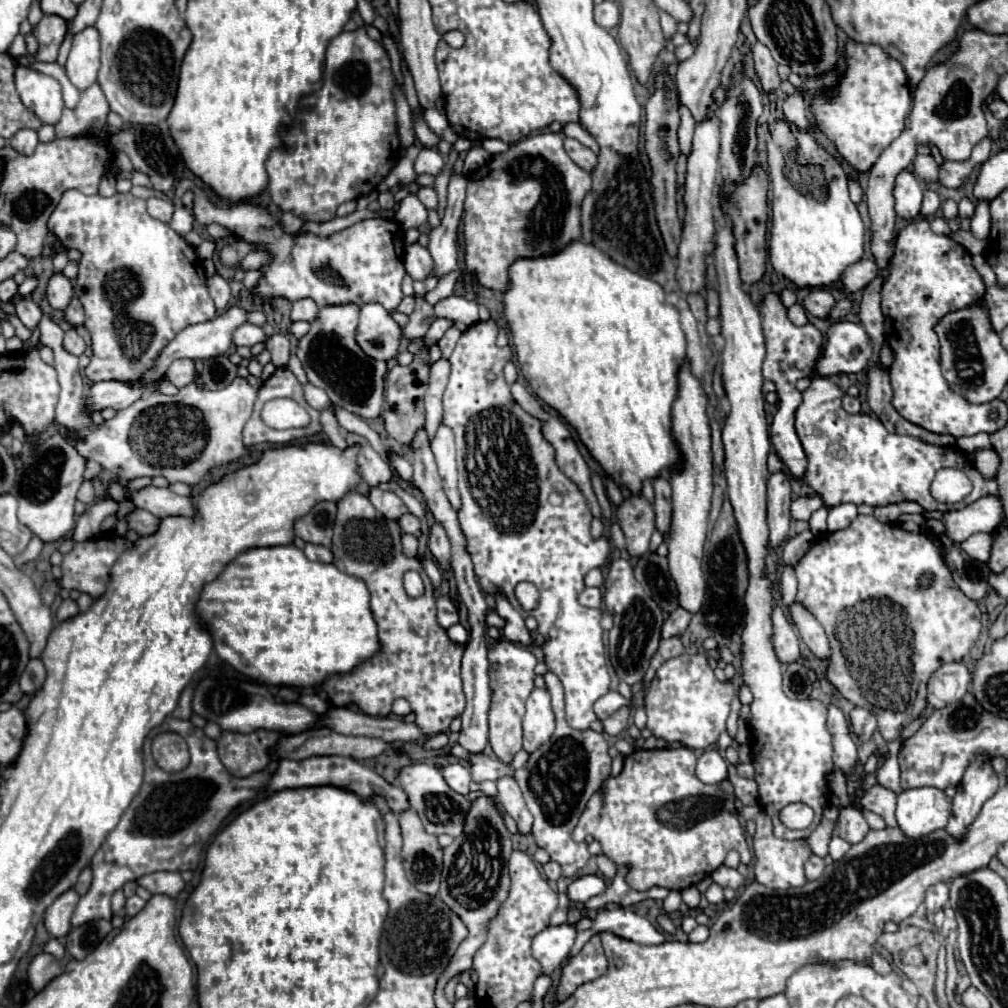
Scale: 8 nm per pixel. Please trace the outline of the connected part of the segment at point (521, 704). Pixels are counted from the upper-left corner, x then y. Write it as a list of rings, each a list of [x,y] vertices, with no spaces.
[[[501,640],[493,648],[489,648],[489,662],[491,662],[491,668],[495,668],[495,672],[489,670],[491,686],[493,686],[493,704],[489,712],[491,746],[493,746],[493,752],[503,762],[509,764],[513,756],[521,750],[521,718],[525,714],[525,700],[535,688],[533,678],[535,678],[537,658],[531,654],[529,648],[523,648],[509,640]]]

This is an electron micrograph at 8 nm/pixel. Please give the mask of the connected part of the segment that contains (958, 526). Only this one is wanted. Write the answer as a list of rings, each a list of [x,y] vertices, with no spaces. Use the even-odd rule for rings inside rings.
[[[983,496],[963,510],[947,512],[943,516],[945,528],[949,524],[949,536],[955,542],[963,542],[975,532],[993,532],[1003,520],[1003,504],[999,496]]]

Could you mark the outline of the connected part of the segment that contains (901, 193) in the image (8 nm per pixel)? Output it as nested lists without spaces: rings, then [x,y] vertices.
[[[905,168],[897,174],[895,188],[893,188],[893,198],[895,198],[897,216],[901,216],[905,220],[915,220],[919,216],[923,186],[911,170]]]

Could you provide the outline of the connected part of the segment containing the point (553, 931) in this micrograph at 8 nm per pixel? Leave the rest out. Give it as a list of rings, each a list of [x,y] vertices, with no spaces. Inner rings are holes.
[[[559,924],[547,926],[533,938],[533,956],[543,966],[543,974],[553,974],[555,968],[569,956],[573,942],[577,936],[575,924]]]

